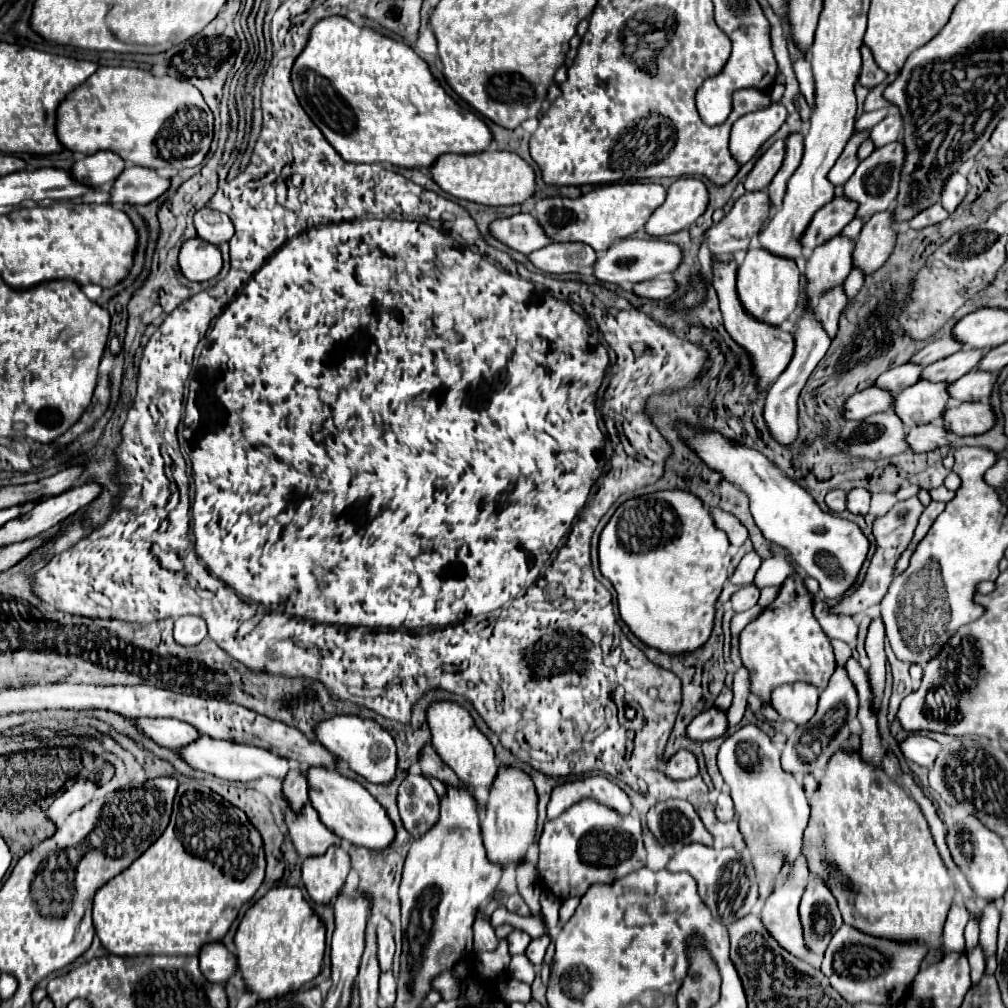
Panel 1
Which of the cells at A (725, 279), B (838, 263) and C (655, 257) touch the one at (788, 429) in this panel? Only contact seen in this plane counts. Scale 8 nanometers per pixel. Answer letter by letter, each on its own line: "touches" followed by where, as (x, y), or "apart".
A: touches (787, 363)
B: touches (806, 288)
C: apart

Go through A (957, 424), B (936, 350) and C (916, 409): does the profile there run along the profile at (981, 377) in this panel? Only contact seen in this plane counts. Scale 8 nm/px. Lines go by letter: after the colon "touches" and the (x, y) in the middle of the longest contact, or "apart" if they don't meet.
A: touches (969, 401)
B: apart
C: touches (947, 393)

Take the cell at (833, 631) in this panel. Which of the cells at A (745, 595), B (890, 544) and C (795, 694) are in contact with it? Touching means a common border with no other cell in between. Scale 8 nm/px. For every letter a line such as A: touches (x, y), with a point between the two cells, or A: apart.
A: apart
B: touches (840, 614)
C: apart

